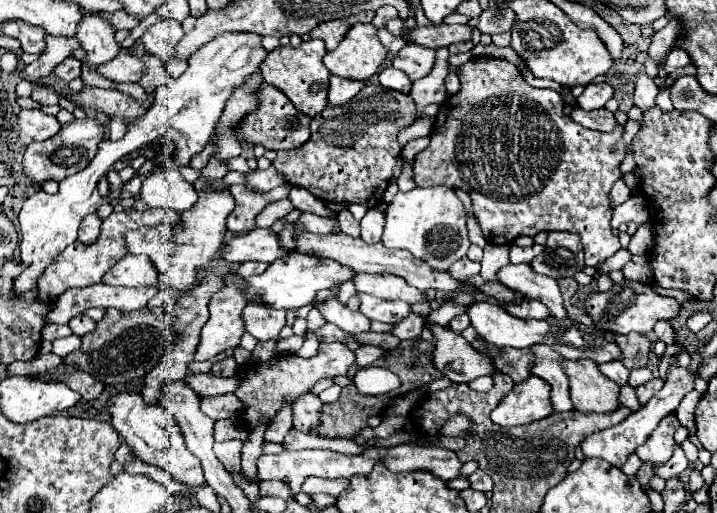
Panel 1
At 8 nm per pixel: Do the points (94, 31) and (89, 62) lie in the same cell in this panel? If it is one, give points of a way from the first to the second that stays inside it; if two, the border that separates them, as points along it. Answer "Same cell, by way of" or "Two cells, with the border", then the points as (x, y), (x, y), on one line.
Same cell, by way of (97, 57)

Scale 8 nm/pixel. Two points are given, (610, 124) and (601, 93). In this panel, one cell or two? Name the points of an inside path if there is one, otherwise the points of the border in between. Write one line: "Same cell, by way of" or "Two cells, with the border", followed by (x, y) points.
Two cells, with the border (577, 99), (577, 105), (582, 110), (585, 111), (594, 111), (599, 110), (600, 108), (605, 108)

